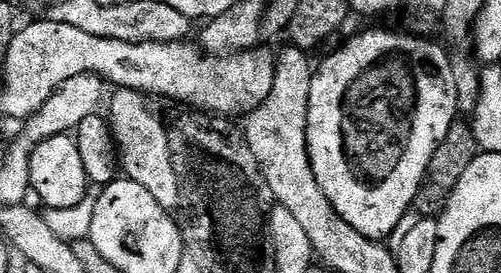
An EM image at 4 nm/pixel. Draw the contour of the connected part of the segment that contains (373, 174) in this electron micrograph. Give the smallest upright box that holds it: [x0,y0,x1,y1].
[306,31,459,240]

